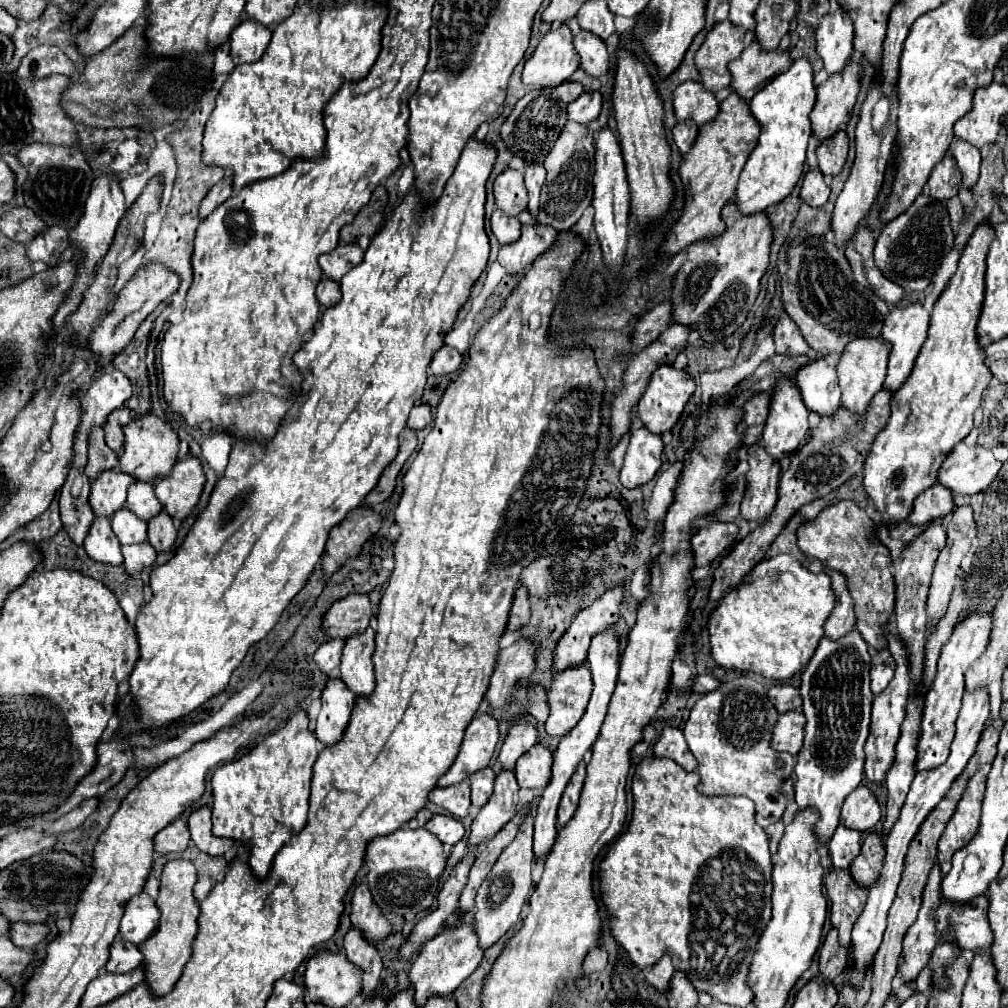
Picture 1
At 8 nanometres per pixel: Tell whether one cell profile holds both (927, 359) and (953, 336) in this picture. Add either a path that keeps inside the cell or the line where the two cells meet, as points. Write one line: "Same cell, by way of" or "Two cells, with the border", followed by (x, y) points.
Same cell, by way of (930, 359), (944, 338)

